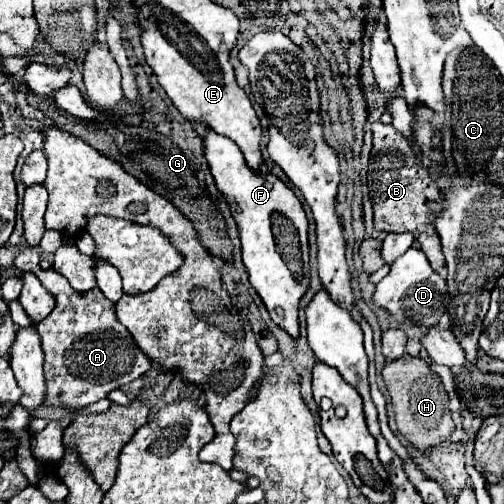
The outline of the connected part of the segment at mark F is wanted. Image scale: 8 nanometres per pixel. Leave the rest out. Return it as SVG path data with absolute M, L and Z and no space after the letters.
M207 130L205 138L205 158L211 166L211 174L217 182L217 188L227 196L227 202L231 206L231 212L237 220L239 226L239 236L241 236L241 244L243 244L243 262L245 268L249 272L249 280L251 286L257 290L257 294L261 296L271 320L281 326L291 338L299 338L299 302L303 298L303 294L307 292L307 280L297 278L291 274L289 266L283 262L281 254L275 248L275 238L273 238L273 214L283 214L295 228L301 240L301 252L303 252L303 262L309 260L309 246L307 246L307 216L305 210L301 206L301 202L297 200L297 196L293 194L291 188L287 188L279 178L275 178L273 174L255 174L251 168L247 168L247 162L241 154L241 150L237 150L237 146L221 136L215 134L213 130Z

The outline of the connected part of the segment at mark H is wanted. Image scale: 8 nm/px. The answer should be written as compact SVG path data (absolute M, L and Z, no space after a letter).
M403 354L401 358L387 362L383 368L383 378L393 402L395 420L399 426L399 432L417 448L417 450L429 450L447 440L455 426L449 412L449 396L443 388L441 378L431 370L431 364L425 362L419 356Z

